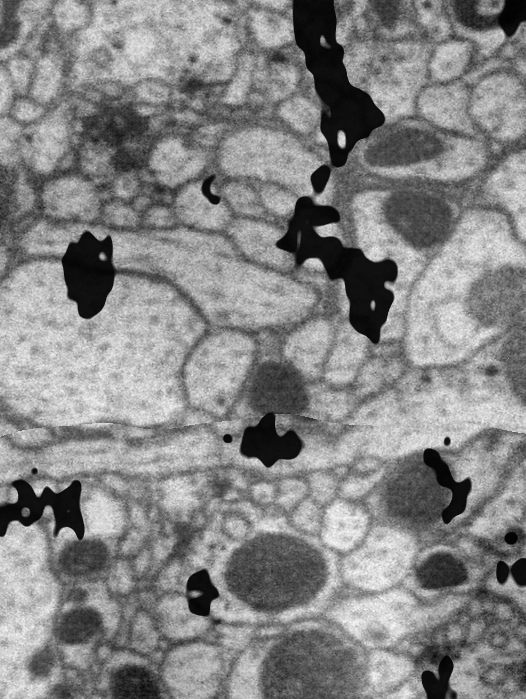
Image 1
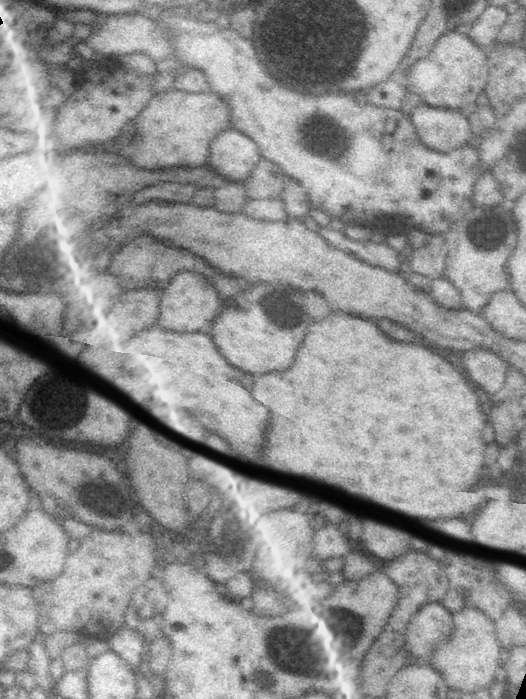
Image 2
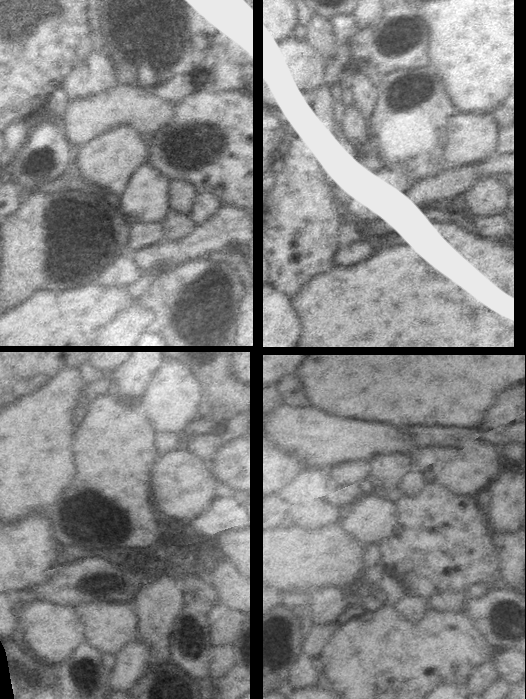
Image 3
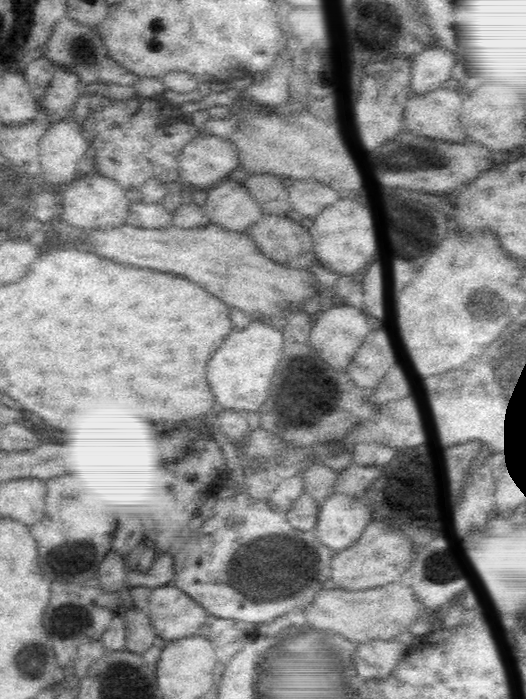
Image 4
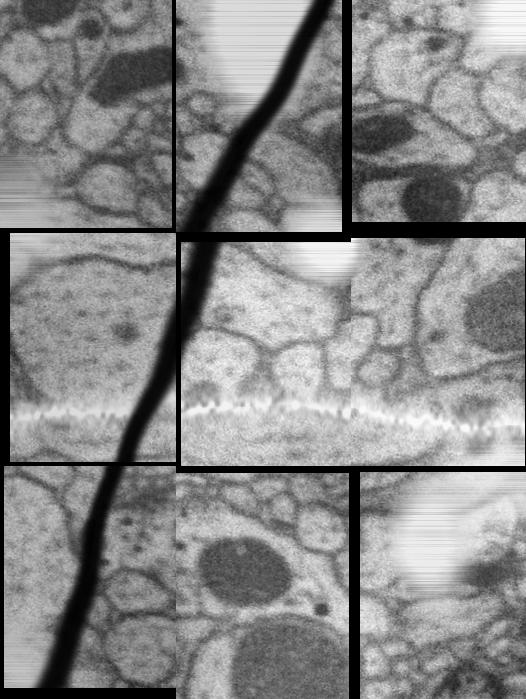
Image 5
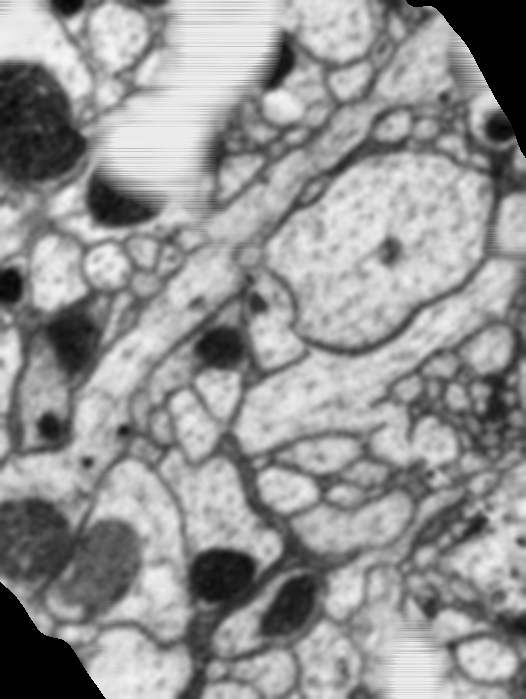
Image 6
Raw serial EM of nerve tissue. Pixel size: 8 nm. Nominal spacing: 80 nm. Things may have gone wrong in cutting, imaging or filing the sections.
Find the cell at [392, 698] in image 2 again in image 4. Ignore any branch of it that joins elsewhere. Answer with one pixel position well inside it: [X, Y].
[14, 104]

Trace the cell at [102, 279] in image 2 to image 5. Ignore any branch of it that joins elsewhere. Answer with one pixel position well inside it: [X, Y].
[379, 366]

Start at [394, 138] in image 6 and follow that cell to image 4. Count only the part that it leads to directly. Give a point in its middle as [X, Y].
[6, 439]

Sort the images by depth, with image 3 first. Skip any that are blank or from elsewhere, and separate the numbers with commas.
3, 4, 1, 6, 5, 2

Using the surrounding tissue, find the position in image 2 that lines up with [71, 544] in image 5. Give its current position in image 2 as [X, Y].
[523, 233]

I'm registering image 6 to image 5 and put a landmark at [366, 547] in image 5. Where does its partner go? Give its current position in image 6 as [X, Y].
[69, 277]

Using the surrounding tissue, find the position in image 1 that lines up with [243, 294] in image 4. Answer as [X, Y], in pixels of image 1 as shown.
[213, 299]

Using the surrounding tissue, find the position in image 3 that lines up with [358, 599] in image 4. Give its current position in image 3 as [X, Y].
[108, 125]

